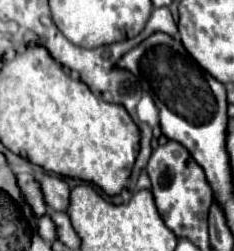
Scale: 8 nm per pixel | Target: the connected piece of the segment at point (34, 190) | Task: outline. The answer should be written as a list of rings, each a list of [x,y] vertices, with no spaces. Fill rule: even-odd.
[[[16,173],[16,181],[18,181],[18,187],[22,189],[22,195],[26,197],[26,201],[30,201],[30,209],[34,209],[34,217],[46,215],[46,203],[44,203],[36,177],[32,173]]]

